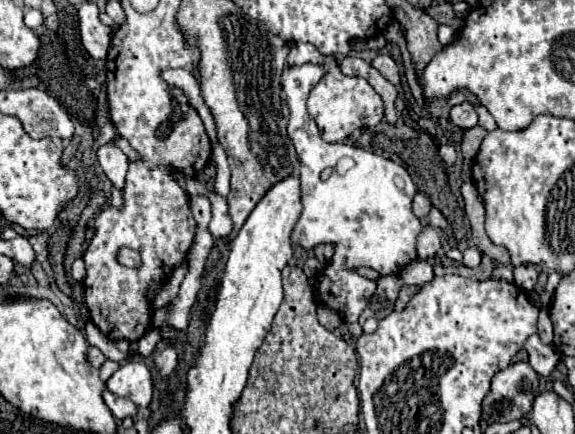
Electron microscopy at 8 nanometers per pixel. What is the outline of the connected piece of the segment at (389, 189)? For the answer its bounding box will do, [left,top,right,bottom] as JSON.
[281,64,421,322]

